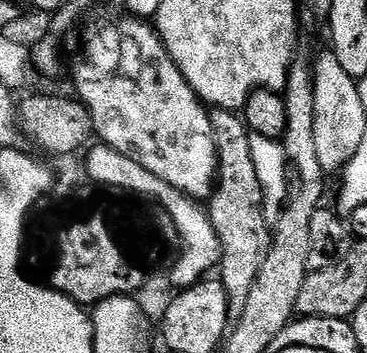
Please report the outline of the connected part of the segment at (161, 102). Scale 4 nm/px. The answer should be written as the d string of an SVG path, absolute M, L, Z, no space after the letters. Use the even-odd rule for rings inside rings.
M121 16L125 18L97 18L89 26L89 31L85 34L85 39L81 42L81 51L73 58L73 86L76 97L89 109L89 115L93 121L93 133L104 145L115 148L115 152L123 152L127 160L135 160L135 164L143 164L147 172L159 176L171 188L175 188L181 194L194 200L205 200L212 195L217 184L217 145L213 135L213 125L209 120L210 111L206 103L198 98L196 92L187 84L183 72L169 58L169 53L165 51L165 46L161 42L161 37L156 29L144 18L134 18L132 16Z

